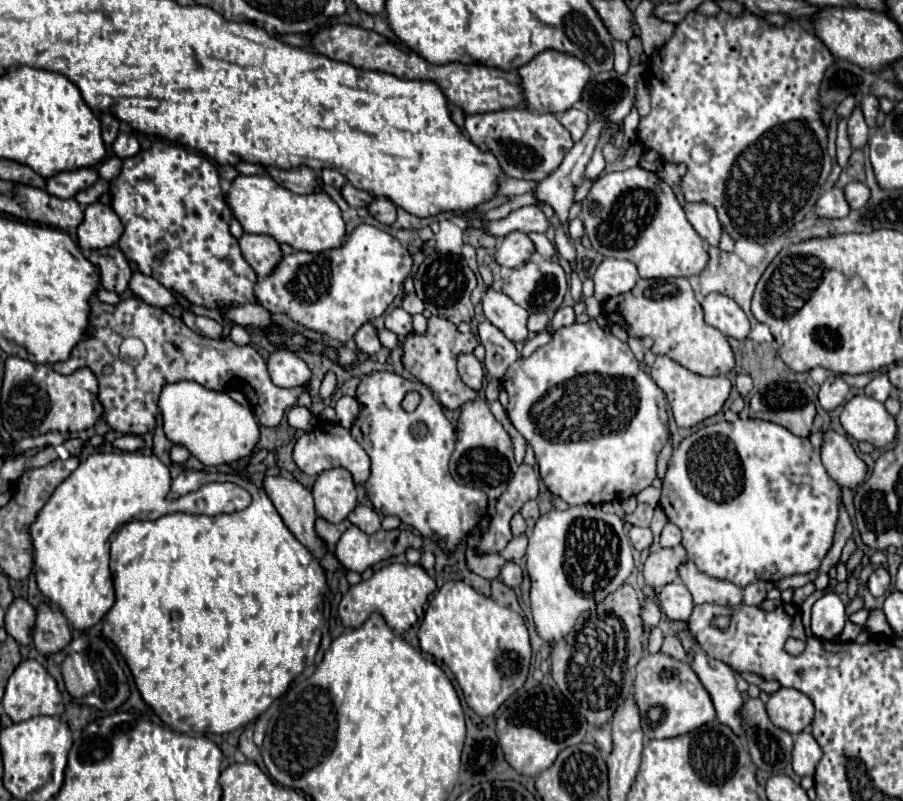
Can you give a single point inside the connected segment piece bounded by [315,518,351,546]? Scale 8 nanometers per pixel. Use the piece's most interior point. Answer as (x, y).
(331, 533)

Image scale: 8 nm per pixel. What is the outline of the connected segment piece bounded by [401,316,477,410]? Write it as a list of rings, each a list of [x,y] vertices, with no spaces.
[[[431,316],[429,318],[429,324],[427,324],[427,330],[425,334],[407,334],[405,342],[401,344],[403,348],[403,368],[407,372],[411,372],[417,380],[421,380],[423,384],[427,384],[435,396],[435,400],[447,408],[447,410],[457,410],[461,408],[465,402],[477,398],[477,392],[467,388],[463,384],[463,380],[459,378],[457,374],[457,356],[465,354],[465,352],[471,352],[473,346],[471,342],[477,342],[477,336],[473,332],[459,332],[455,324],[451,324],[449,320],[445,318],[437,318],[437,316]]]

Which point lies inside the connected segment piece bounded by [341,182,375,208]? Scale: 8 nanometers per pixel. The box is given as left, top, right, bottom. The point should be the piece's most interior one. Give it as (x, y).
(355, 198)

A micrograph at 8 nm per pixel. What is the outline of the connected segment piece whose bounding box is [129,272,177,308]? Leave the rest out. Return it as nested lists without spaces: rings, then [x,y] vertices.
[[[141,272],[133,274],[129,288],[133,294],[137,294],[141,300],[145,300],[147,304],[151,304],[155,308],[167,308],[177,302],[175,294],[169,288],[165,288],[151,276],[143,276]]]

